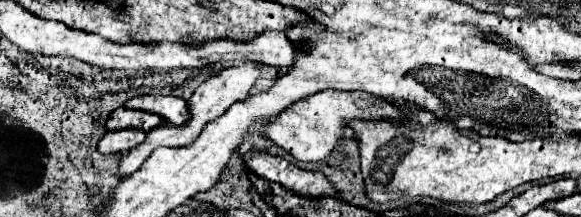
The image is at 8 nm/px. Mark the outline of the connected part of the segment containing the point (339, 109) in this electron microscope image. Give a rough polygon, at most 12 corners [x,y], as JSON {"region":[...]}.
{"region":[[363,91],[297,101],[263,133],[299,161],[325,159],[351,119],[401,121]]}

